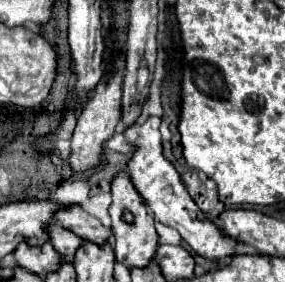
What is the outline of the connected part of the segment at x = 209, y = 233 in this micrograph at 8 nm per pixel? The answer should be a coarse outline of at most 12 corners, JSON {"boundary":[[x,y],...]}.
{"boundary":[[161,119],[123,135],[129,177],[153,217],[207,259],[235,253],[163,157]]}

